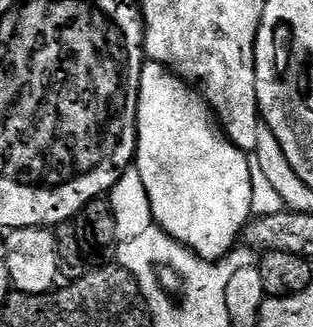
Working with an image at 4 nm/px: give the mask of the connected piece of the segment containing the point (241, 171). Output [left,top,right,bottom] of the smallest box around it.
[134,61,253,264]

